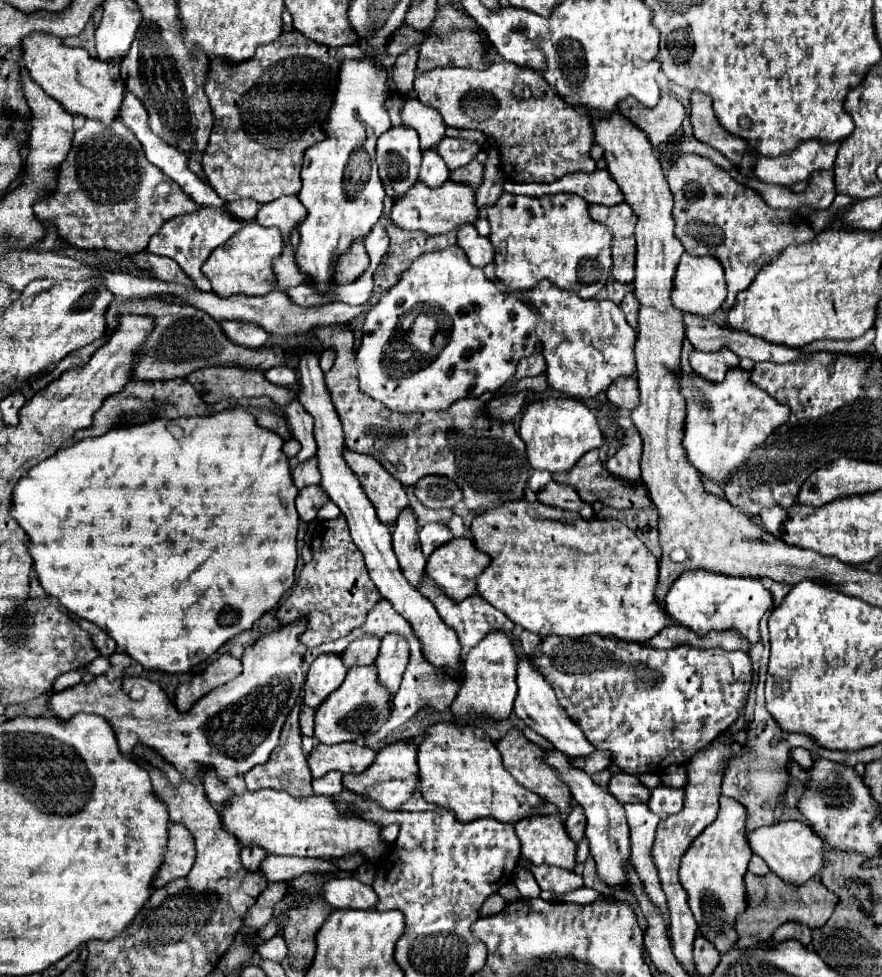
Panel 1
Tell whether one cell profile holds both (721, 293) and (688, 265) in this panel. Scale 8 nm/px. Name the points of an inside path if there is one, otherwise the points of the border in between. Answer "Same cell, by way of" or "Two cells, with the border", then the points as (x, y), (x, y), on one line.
Same cell, by way of (702, 280)

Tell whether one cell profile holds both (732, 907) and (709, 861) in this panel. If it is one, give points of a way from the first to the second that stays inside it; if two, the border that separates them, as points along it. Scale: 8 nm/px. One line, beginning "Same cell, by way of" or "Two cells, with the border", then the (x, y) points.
Same cell, by way of (716, 882)

